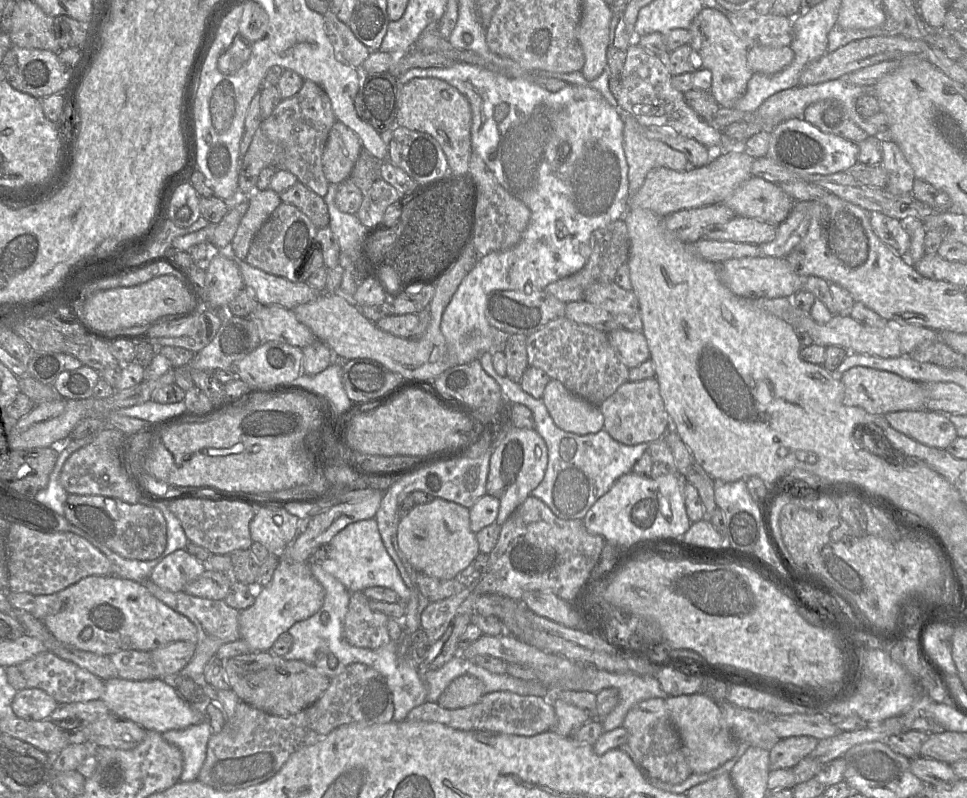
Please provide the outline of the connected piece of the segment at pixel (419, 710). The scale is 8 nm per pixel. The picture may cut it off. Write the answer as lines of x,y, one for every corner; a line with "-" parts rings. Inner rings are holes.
496,691
485,694
476,703
460,709
445,709
439,706
437,702
426,702
413,708
408,713
406,720
436,722
463,731
487,731
529,737
551,730
556,723
556,714
552,697

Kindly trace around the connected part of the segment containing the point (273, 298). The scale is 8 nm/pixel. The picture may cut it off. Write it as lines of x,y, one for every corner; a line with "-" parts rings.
234,258
244,281
244,287
251,291
260,306
276,305
293,310
320,297
320,292
307,282
290,280
266,273
248,264
245,260

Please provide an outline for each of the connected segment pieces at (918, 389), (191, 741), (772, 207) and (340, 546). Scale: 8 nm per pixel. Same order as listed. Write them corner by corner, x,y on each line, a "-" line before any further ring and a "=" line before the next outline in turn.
856,366
839,377
844,386
843,403
856,406
874,415
885,415
898,411
924,411
927,409
927,396
924,385
906,380
897,374
868,367
=
207,719
181,730
161,733
164,740
177,746
183,755
183,771
179,782
196,780
206,758
207,744
212,735
=
751,176
723,203
736,216
779,225
789,215
795,201
779,185
=
374,518
353,522
339,531
331,540
329,556
321,566
324,571
339,580
349,593
376,586
394,590
400,601
405,603
406,611
406,603
411,597
411,592
388,554

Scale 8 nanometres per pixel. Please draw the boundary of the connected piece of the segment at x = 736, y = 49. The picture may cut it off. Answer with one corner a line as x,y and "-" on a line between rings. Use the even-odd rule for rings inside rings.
713,8
702,9
693,19
689,28
690,46
702,59
702,67
712,73
710,93
722,108
734,108
744,95
753,72
748,66
748,48
737,35
729,19

